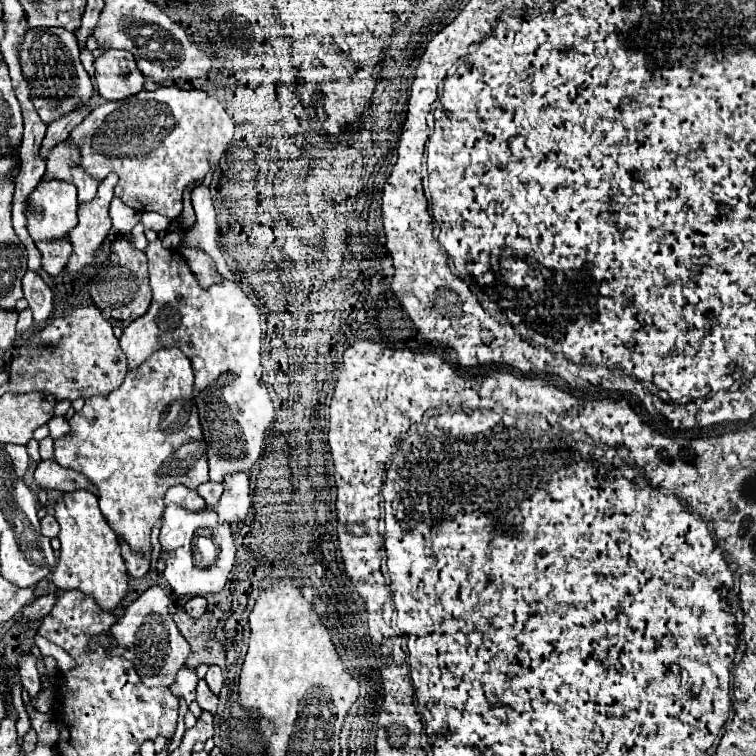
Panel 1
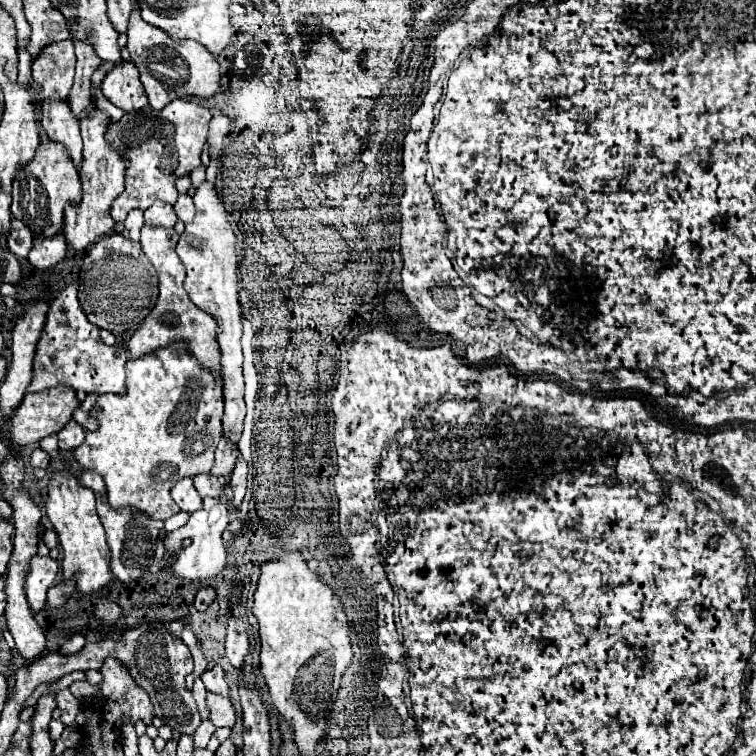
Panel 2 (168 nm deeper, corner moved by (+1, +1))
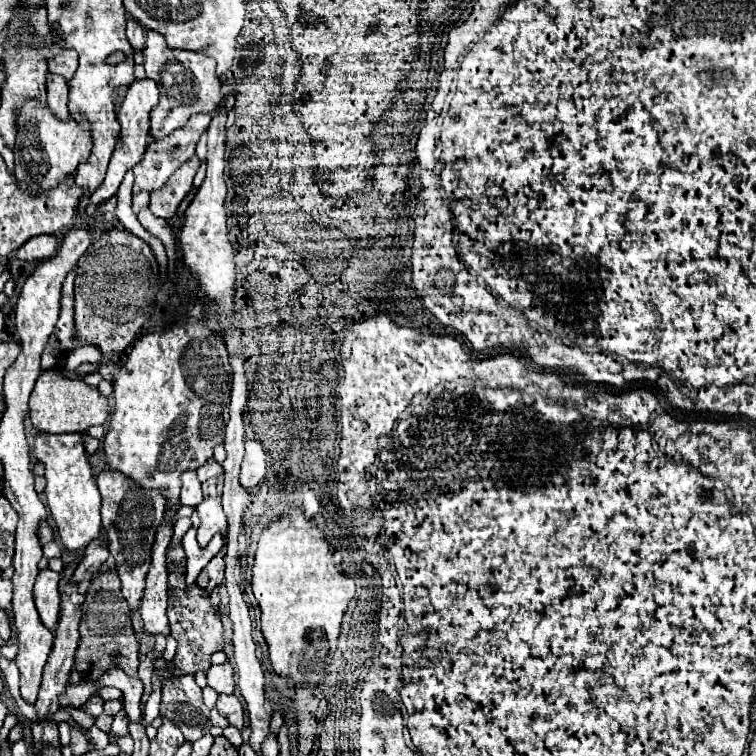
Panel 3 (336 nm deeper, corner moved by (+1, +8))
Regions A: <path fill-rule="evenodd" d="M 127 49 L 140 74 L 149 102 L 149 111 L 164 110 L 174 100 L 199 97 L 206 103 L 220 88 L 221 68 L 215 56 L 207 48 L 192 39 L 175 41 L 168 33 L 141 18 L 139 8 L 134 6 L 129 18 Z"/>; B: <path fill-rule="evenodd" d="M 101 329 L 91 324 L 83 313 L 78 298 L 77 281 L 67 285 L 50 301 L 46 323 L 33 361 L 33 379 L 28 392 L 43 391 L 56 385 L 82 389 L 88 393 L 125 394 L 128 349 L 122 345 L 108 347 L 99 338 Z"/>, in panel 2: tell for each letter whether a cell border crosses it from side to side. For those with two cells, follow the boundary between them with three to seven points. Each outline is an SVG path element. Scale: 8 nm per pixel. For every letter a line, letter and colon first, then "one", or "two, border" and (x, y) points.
A: one
B: one

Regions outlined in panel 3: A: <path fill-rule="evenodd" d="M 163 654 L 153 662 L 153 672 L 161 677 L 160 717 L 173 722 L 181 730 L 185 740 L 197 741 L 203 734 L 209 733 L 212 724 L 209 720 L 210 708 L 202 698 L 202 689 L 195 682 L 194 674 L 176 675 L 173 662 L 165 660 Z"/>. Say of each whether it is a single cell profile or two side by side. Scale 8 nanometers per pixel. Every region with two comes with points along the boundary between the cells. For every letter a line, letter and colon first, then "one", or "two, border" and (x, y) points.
A: one

